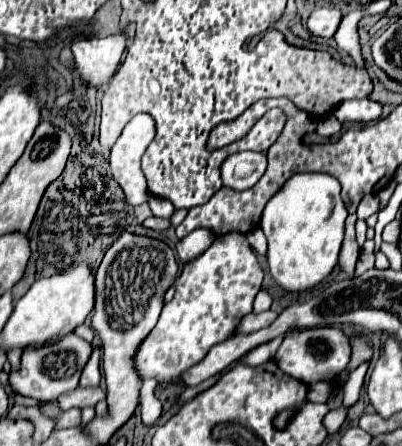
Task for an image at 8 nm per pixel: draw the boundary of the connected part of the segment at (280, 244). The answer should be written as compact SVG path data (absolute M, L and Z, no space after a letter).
M325 172L293 174L283 188L271 196L259 222L269 240L267 264L273 280L285 290L301 292L327 278L337 264L345 218L347 208L341 200L337 178Z

